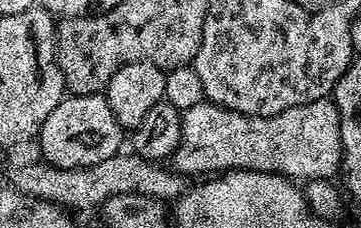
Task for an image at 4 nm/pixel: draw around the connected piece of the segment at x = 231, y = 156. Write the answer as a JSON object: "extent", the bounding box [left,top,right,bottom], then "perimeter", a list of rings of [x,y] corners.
{"extent":[171,98,343,180],"perimeter":[[[320,98],[311,104],[275,112],[275,116],[251,116],[217,106],[211,101],[195,104],[181,116],[181,143],[171,159],[172,169],[182,176],[213,176],[226,170],[254,170],[268,174],[284,174],[290,180],[336,179],[343,166],[341,152],[341,117],[337,103]]]}

